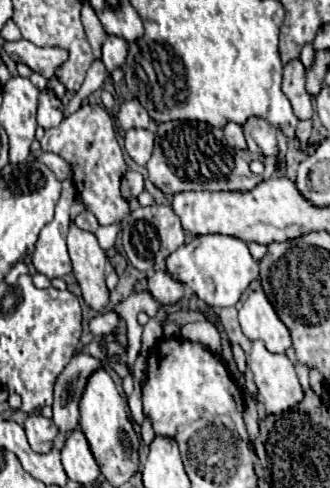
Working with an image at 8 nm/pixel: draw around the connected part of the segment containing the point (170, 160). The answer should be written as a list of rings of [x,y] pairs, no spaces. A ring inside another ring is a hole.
[[[178,120],[158,126],[154,154],[146,168],[150,182],[170,196],[182,190],[252,190],[258,182],[275,176],[275,158],[266,156],[264,162],[264,174],[256,176],[250,172],[248,162],[228,146],[222,130],[206,122]]]

